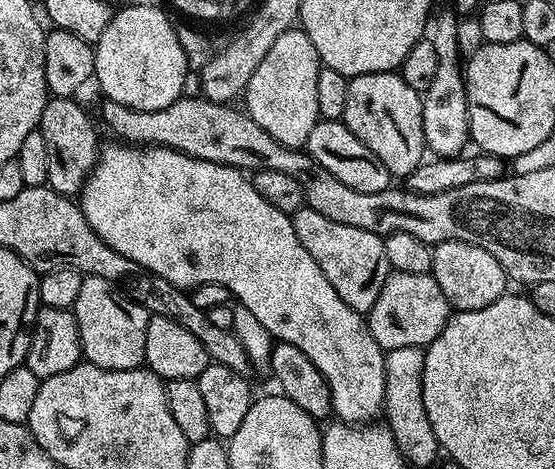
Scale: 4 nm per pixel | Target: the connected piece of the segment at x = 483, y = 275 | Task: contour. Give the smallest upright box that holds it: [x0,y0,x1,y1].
[430,240,509,312]

